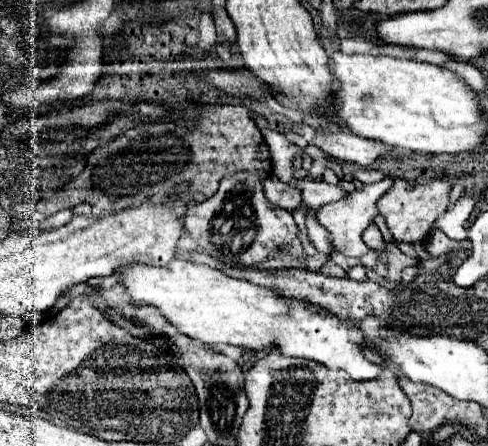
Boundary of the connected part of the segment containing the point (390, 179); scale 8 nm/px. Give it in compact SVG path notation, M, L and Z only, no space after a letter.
M385 175L385 179L377 181L377 183L371 183L371 185L363 185L361 189L355 189L353 193L349 193L347 197L343 197L341 201L335 201L335 203L327 203L319 209L317 217L319 217L319 223L329 231L331 235L331 241L333 241L333 251L341 251L349 257L361 257L367 253L367 245L363 241L363 231L373 223L373 217L375 217L375 203L379 197L383 197L397 179L405 179L405 177L397 177L397 175Z

